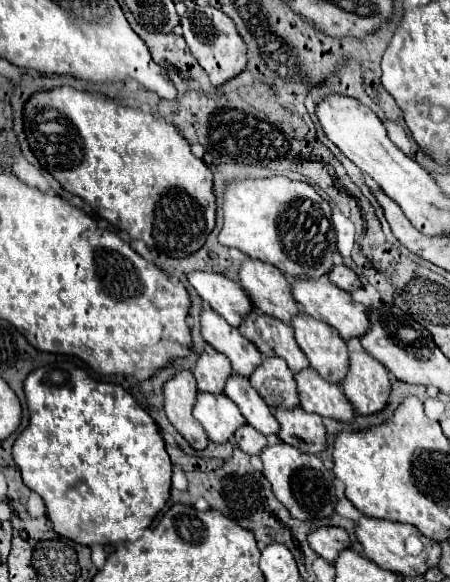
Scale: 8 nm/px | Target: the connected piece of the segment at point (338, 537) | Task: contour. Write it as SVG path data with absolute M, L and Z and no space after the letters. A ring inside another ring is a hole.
M323 527L323 529L317 529L309 535L309 545L319 557L333 563L341 551L351 547L351 539L343 529Z

